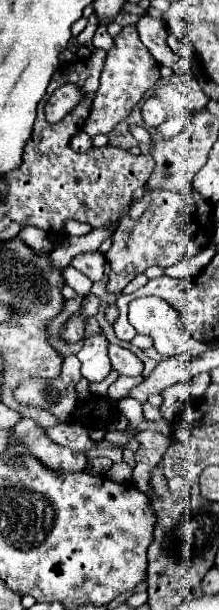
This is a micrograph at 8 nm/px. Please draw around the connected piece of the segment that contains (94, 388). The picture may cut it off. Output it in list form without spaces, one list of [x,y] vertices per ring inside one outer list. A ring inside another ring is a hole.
[[[111,371],[103,381],[99,381],[99,383],[91,383],[89,385],[89,389],[91,389],[91,393],[95,393],[97,397],[107,397],[107,387],[117,379],[117,375],[119,373],[115,373],[115,371]]]

